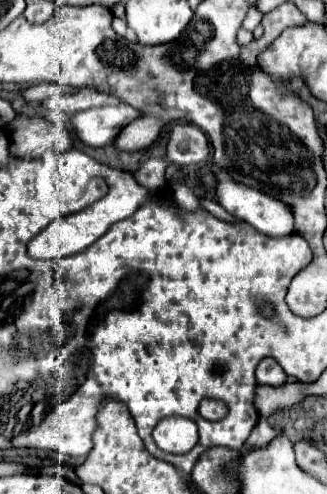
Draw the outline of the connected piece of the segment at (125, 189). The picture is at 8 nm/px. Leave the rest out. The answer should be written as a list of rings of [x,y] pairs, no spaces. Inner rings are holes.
[[[98,163],[98,175],[106,179],[106,183],[110,185],[110,191],[106,197],[102,197],[102,201],[96,203],[96,207],[86,207],[78,213],[60,217],[56,221],[52,221],[42,233],[38,233],[30,243],[28,243],[28,255],[34,259],[58,259],[58,257],[68,257],[74,253],[84,251],[86,247],[90,247],[90,243],[94,243],[98,237],[102,237],[106,233],[106,229],[120,221],[130,217],[146,199],[150,199],[152,195],[160,195],[160,193],[152,193],[144,187],[140,187],[132,173],[126,171],[118,171],[112,167],[106,167],[102,163]]]

